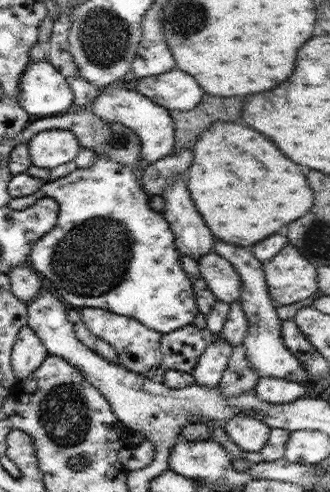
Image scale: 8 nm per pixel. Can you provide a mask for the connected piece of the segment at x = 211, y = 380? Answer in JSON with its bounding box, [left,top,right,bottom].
[191,337,232,387]

